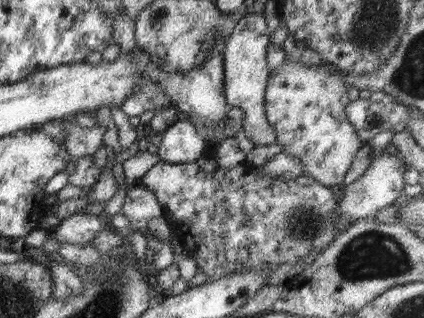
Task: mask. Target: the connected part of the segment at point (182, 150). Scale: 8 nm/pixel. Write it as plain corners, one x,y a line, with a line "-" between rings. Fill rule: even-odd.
178,119
162,135
158,155
167,162
196,162
207,149
207,139
188,120

